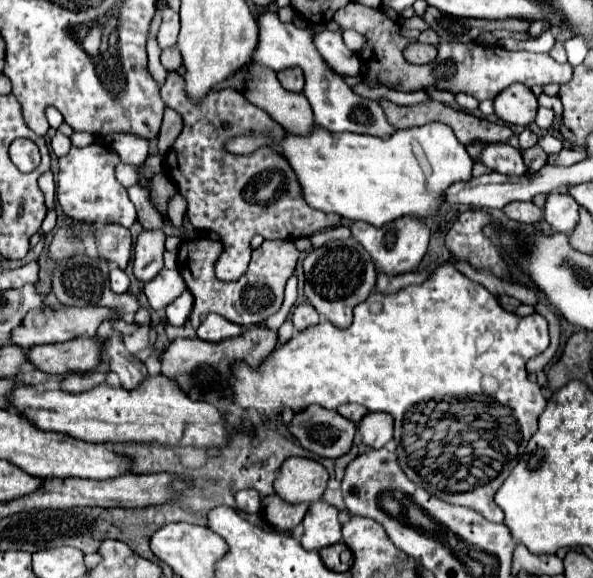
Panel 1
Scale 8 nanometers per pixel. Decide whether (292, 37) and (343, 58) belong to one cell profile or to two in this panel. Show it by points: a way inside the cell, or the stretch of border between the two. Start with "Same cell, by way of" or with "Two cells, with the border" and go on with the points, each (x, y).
Two cells, with the border (327, 30), (319, 33), (315, 37), (314, 42), (317, 49), (322, 53), (323, 59), (329, 64), (329, 67), (343, 77)

